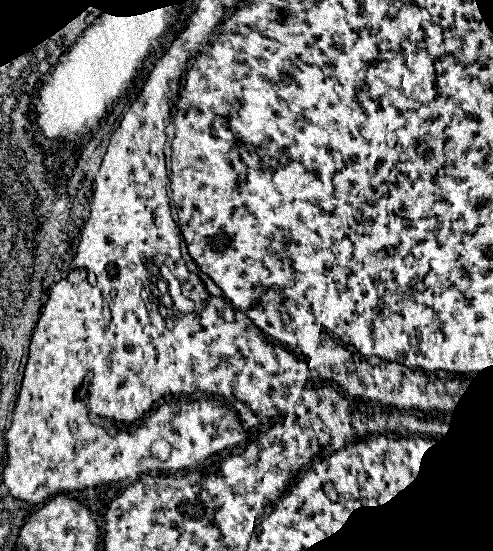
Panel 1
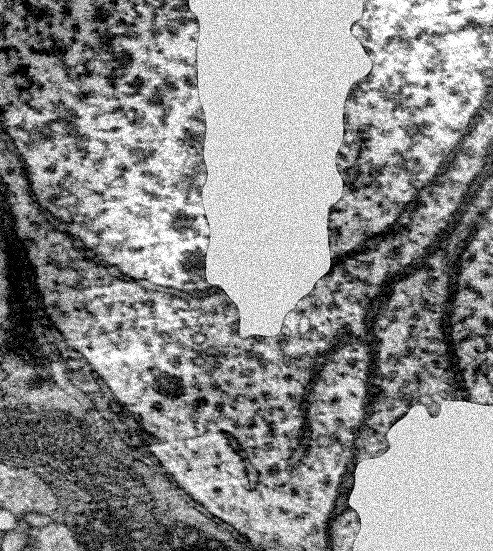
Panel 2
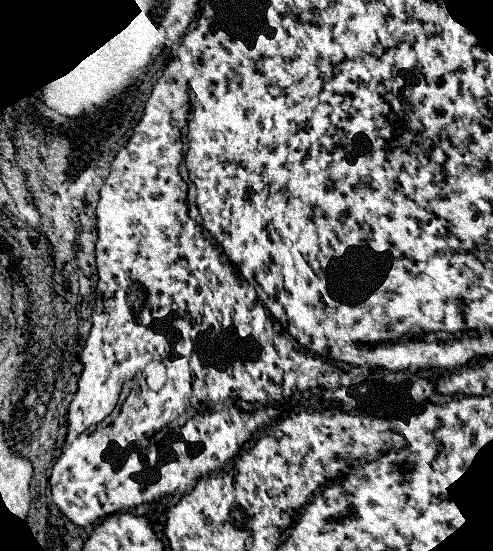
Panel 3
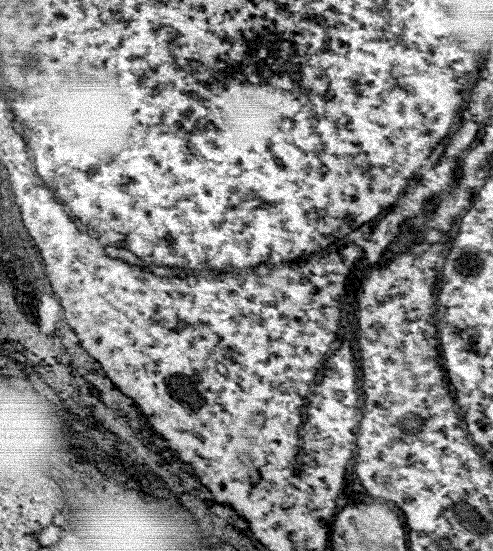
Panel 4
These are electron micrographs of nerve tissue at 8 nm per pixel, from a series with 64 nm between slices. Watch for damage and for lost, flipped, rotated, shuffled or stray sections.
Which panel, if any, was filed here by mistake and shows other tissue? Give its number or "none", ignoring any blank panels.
none

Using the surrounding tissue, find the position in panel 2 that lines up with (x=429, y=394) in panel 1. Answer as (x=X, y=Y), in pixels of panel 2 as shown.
(x=465, y=180)

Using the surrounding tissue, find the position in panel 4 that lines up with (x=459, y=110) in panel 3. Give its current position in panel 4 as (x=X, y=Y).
(x=281, y=5)

